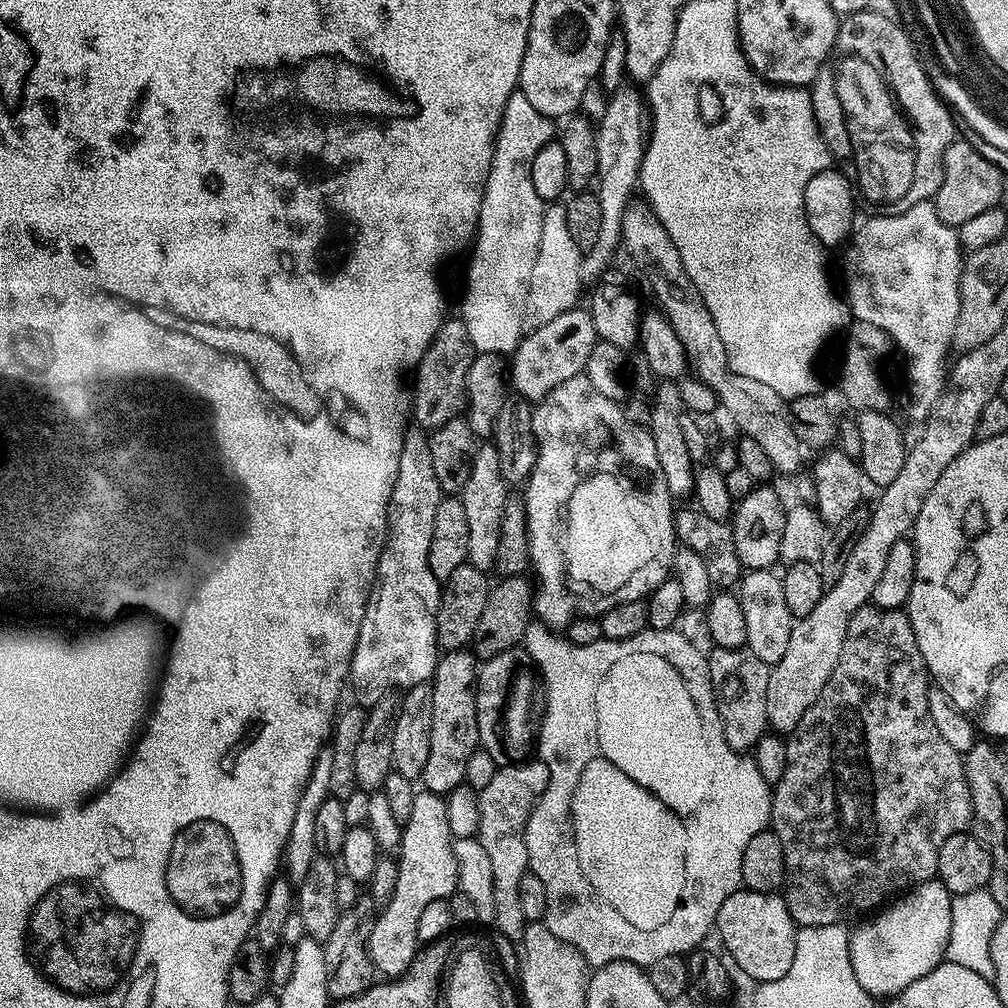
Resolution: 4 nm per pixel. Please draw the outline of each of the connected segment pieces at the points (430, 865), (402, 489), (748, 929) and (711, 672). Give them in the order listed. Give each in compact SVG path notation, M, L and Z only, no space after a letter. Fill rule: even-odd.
M427 790L417 791L414 798L414 807L410 809L410 818L402 825L400 836L400 856L398 855L398 886L394 886L394 894L387 904L379 909L374 926L370 930L368 939L368 957L372 960L373 969L380 972L381 977L395 978L401 976L408 969L410 962L418 951L418 918L422 909L430 902L447 900L457 891L458 862L454 862L453 838L450 834L450 825L446 819L446 802L444 796L438 792Z
M419 426L409 427L402 442L402 458L398 458L398 478L394 482L388 503L388 537L376 567L376 582L368 595L364 621L352 655L350 692L356 695L355 703L369 710L393 690L407 690L416 684L427 684L436 672L436 661L442 649L436 642L436 615L440 605L442 582L430 570L430 538L434 538L434 518L442 493L438 477L434 475L434 461L430 458L429 433Z
M747 890L730 894L730 898L722 902L722 910L718 910L714 928L717 933L720 931L720 940L728 951L727 959L733 965L736 963L757 985L782 978L782 974L786 974L794 962L798 925L783 895Z
M715 647L706 656L708 681L716 696L716 709L722 722L722 734L736 752L747 753L755 748L768 728L766 718L766 682L770 682L770 666L762 658L754 658L747 647Z

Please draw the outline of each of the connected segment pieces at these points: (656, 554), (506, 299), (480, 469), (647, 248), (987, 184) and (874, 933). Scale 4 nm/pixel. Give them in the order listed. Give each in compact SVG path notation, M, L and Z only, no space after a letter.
M581 374L574 378L566 378L566 382L562 382L562 386L554 386L554 390L550 390L550 394L546 394L544 399L535 405L532 414L532 425L534 426L534 434L536 435L536 468L531 472L526 481L526 487L523 489L524 505L526 506L526 518L528 519L528 542L530 544L530 561L531 571L536 571L534 577L534 612L538 617L539 623L548 625L553 630L567 629L568 625L577 618L599 618L608 612L614 606L619 604L629 604L635 600L644 600L662 581L669 579L670 569L672 568L672 560L675 558L678 541L674 531L674 497L670 490L667 489L665 475L662 474L662 469L658 462L658 453L654 448L654 438L651 436L648 428L643 428L640 425L635 425L623 414L621 405L617 401L605 398L604 395L598 394L598 390L594 390L594 386L587 378L587 375Z
M515 91L506 102L500 127L496 129L496 145L490 162L490 174L484 187L484 201L476 223L472 257L468 260L468 285L460 304L459 319L470 334L470 342L477 353L489 352L507 357L526 335L528 294L532 271L542 242L542 222L546 202L534 191L530 166L534 154L554 138L553 117L542 114L526 98Z
M484 442L474 454L474 466L470 470L464 491L459 493L462 506L466 506L466 526L470 530L467 563L488 574L496 567L498 558L498 530L502 530L502 510L510 495L510 485L502 478L502 462L498 462L495 443Z
M629 203L624 211L622 248L625 253L628 251L629 258L638 267L644 268L644 276L657 302L661 304L657 305L668 317L670 326L674 326L674 334L678 334L684 352L688 355L691 371L696 379L706 382L714 390L722 408L728 411L729 418L744 431L743 435L762 446L777 473L799 473L806 452L794 430L784 397L755 378L742 378L742 374L731 372L726 346L722 346L722 338L718 338L718 326L714 326L714 318L710 318L710 310L706 310L706 302L702 294L698 294L698 286L690 282L690 274L686 274L682 258L678 258L678 246L674 246L674 238L666 234L666 226L662 226L647 203L636 203Z
M957 138L946 146L944 155L944 173L942 174L942 186L938 186L934 203L938 218L942 222L959 226L962 222L974 218L977 214L982 214L982 210L990 210L1001 203L1000 195L1004 192L1005 173L1001 172L994 162L982 158L970 142L962 138Z
M933 878L917 884L895 902L881 907L868 918L873 920L863 921L865 924L861 928L853 927L848 937L848 949L858 986L873 998L891 998L906 990L910 982L918 982L918 978L937 968L948 951L952 897L944 883Z

